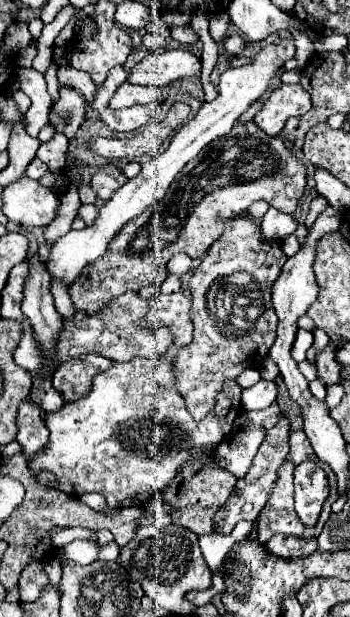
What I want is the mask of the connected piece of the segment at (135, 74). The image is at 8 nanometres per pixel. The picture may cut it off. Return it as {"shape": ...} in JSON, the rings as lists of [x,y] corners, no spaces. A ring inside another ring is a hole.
{"shape":[[[171,49],[161,53],[151,53],[143,61],[139,61],[131,73],[129,81],[133,85],[155,85],[155,87],[167,87],[169,83],[199,75],[201,73],[201,61],[187,49]]]}

